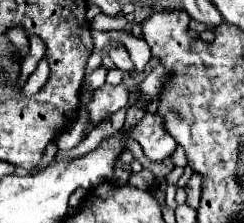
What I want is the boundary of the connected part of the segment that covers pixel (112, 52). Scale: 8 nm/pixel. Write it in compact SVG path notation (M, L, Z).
M123 45L111 47L111 49L109 49L109 57L111 57L111 61L113 61L119 69L123 69L123 71L133 71L133 69L135 69L135 67L133 67L133 61L131 61L131 57L129 57L129 53L127 53L127 49L125 49Z

